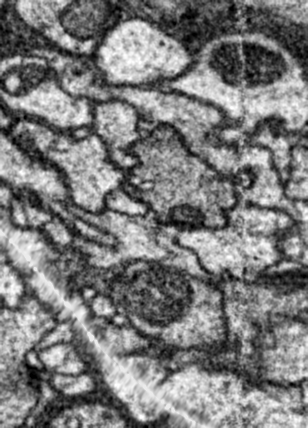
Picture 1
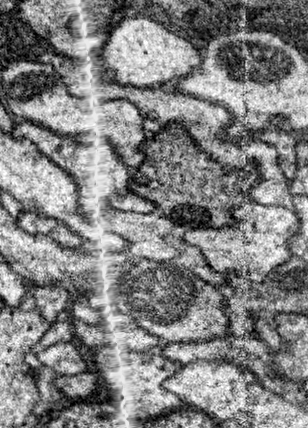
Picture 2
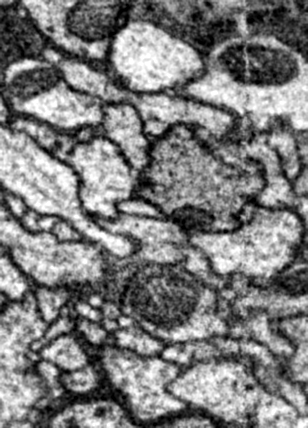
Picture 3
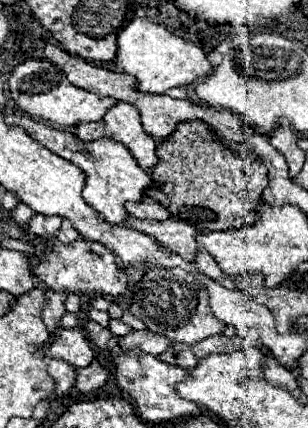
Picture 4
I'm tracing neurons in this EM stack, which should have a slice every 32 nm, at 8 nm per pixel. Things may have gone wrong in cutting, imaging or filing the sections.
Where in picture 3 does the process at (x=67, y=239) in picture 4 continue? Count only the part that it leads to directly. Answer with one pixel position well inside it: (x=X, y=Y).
(x=64, y=232)

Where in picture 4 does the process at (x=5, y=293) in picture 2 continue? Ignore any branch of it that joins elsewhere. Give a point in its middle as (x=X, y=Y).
(x=10, y=269)

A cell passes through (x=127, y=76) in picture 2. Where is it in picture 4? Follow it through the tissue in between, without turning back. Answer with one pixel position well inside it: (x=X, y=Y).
(x=149, y=52)

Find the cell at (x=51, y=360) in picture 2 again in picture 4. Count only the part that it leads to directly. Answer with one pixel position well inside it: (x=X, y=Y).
(x=73, y=346)

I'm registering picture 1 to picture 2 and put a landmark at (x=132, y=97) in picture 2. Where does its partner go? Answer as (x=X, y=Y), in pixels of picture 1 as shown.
(x=129, y=98)

